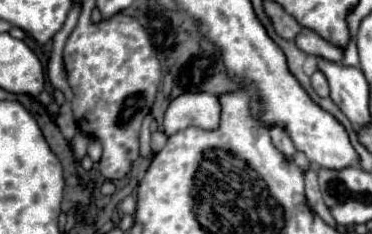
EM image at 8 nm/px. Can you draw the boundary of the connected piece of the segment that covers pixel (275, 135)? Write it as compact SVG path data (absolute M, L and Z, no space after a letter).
M279 127L269 129L269 133L271 133L271 139L273 139L273 145L275 145L287 159L293 159L293 155L295 155L295 147L293 147L291 139L289 139Z

